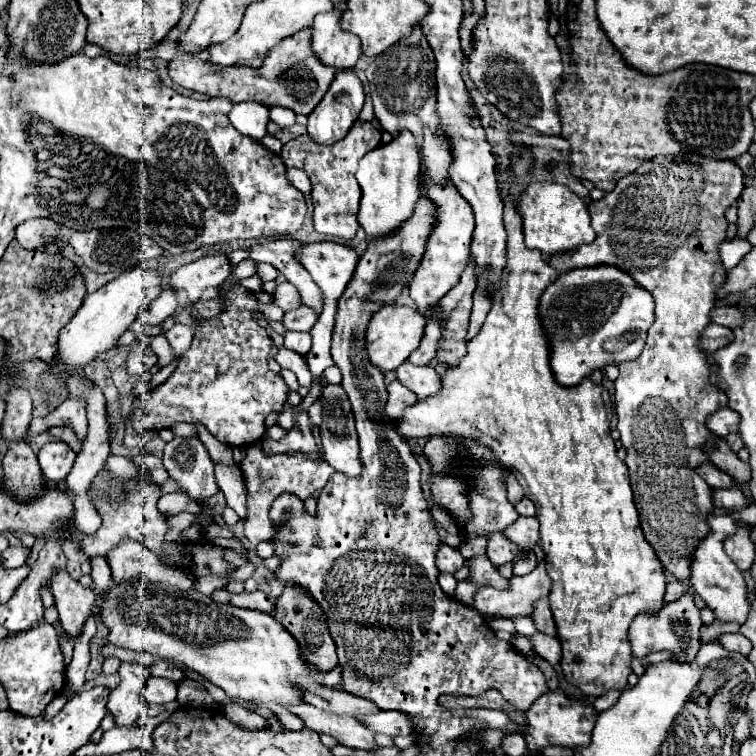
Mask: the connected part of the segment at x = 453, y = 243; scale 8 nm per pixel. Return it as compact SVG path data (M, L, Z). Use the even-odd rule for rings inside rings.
M421 160L421 166L419 166L417 180L419 180L421 192L427 194L427 198L431 198L433 204L435 204L435 228L433 228L429 240L427 240L419 268L415 270L413 280L409 284L411 298L417 302L419 312L427 314L431 310L431 306L437 306L439 300L459 282L459 276L469 262L473 212L471 212L471 206L463 200L463 196L459 196L457 188L451 182L437 184L431 178L427 178L427 170L423 166L423 160Z

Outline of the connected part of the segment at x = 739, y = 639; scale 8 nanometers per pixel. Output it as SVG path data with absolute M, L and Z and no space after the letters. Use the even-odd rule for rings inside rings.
M721 634L719 638L717 638L717 642L723 646L723 648L727 648L729 652L739 652L739 654L743 654L743 656L747 656L749 652L751 652L751 642L743 636L743 634Z

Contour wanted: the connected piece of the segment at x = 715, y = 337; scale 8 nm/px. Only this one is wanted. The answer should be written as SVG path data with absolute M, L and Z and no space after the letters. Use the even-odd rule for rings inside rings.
M709 324L703 332L703 336L699 338L699 348L707 354L715 352L719 346L725 346L731 342L731 330L719 324Z

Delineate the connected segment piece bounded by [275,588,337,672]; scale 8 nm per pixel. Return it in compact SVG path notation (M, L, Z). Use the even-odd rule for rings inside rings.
M285 588L275 604L275 620L279 624L283 624L285 630L297 640L301 656L307 664L311 664L311 668L315 668L319 672L329 672L337 666L337 652L335 652L335 644L331 642L331 636L329 636L327 620L323 616L319 604L315 604L315 600L311 600L305 592L299 592L299 588Z

